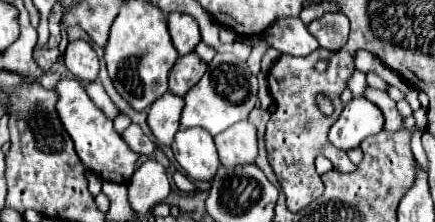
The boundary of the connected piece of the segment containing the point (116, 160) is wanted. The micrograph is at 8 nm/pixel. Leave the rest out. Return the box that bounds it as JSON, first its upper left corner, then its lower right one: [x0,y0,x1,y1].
[55,80,139,182]

